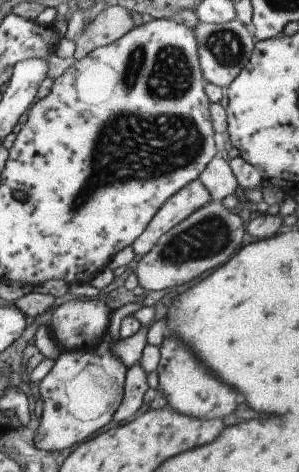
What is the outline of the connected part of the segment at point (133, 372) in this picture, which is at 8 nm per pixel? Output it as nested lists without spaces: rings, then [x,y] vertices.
[[[137,362],[126,370],[126,383],[124,386],[124,395],[117,412],[113,419],[117,424],[125,423],[130,420],[137,412],[140,412],[144,406],[144,396],[147,389],[147,373],[142,364]]]

